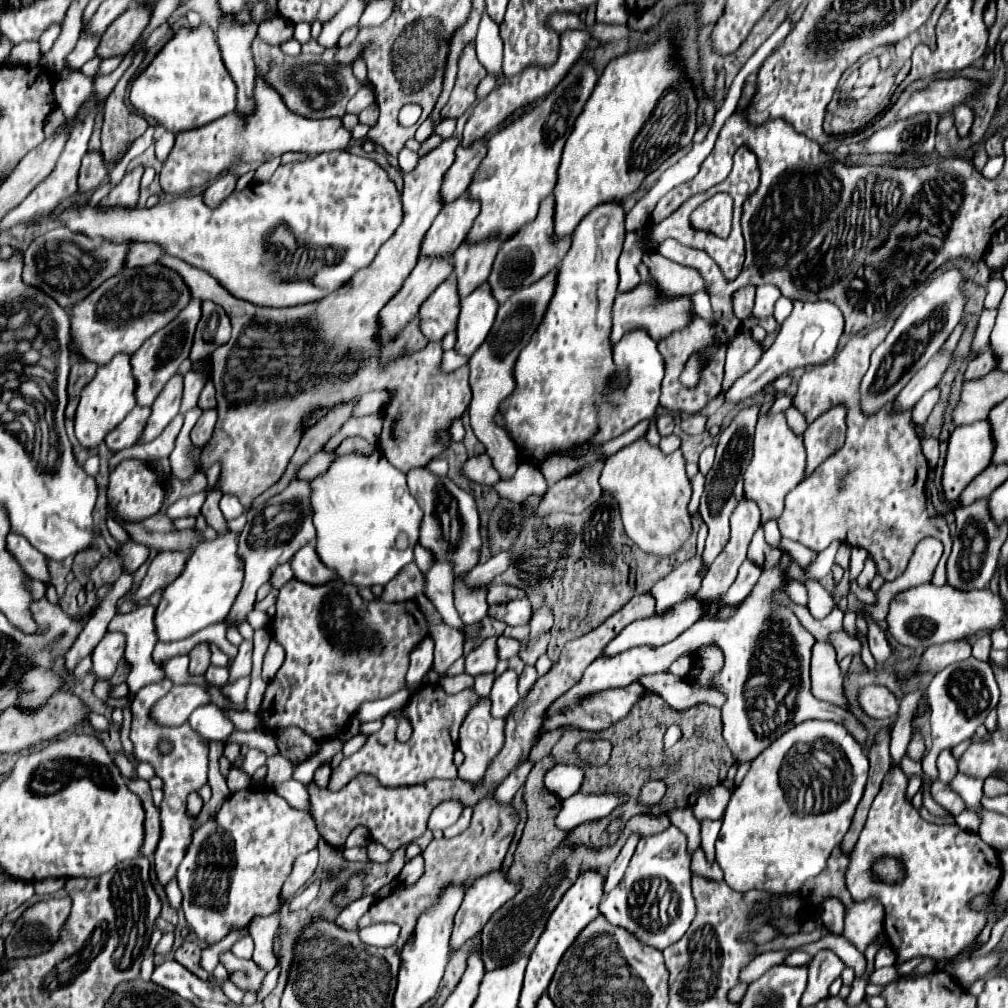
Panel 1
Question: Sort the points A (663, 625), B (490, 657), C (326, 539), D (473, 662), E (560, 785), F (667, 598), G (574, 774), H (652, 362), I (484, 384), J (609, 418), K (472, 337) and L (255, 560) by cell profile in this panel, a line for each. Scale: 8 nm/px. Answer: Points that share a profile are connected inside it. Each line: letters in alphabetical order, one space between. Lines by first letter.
A
B D
C
E G
F
H J
I
K
L

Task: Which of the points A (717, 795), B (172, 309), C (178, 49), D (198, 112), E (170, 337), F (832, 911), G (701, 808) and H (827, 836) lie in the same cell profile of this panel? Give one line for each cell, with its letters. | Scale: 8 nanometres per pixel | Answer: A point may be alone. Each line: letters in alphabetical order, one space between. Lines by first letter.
A G
B
C D
E
F
H

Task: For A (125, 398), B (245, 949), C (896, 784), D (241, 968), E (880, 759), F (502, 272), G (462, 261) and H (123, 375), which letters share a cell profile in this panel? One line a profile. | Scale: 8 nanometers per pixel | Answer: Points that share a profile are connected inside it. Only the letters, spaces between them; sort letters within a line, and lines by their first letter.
A H
B
C
D
E
F
G

